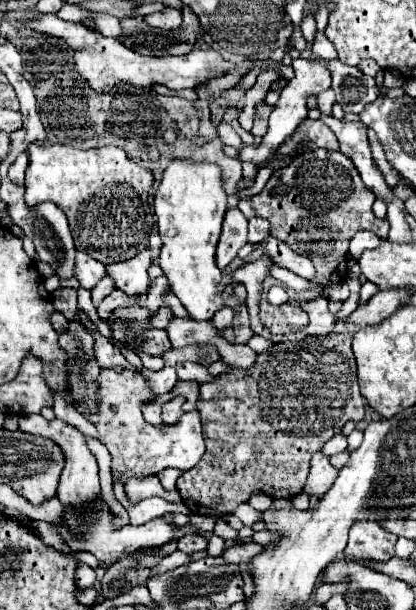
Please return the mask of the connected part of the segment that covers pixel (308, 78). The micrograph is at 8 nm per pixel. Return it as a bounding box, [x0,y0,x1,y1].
[217,59,331,167]

